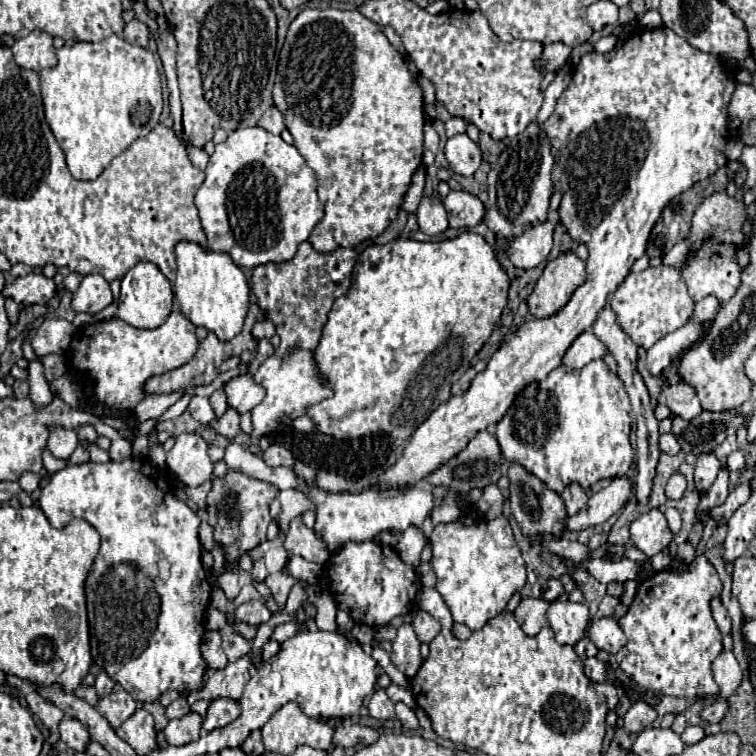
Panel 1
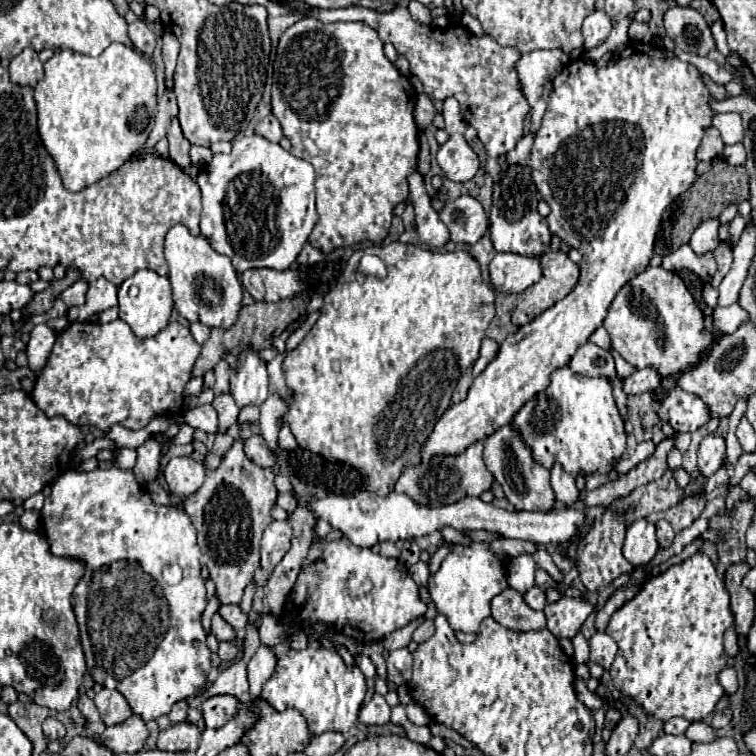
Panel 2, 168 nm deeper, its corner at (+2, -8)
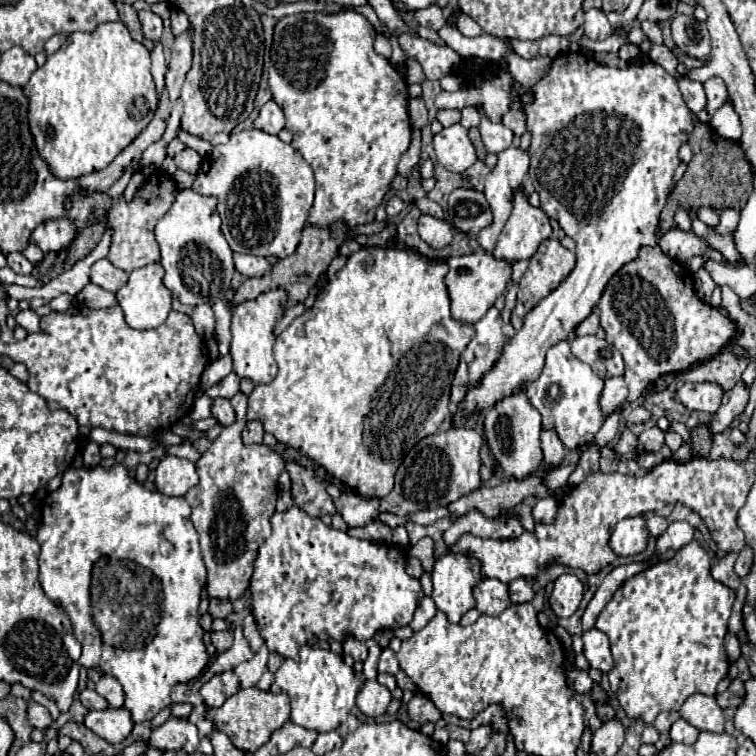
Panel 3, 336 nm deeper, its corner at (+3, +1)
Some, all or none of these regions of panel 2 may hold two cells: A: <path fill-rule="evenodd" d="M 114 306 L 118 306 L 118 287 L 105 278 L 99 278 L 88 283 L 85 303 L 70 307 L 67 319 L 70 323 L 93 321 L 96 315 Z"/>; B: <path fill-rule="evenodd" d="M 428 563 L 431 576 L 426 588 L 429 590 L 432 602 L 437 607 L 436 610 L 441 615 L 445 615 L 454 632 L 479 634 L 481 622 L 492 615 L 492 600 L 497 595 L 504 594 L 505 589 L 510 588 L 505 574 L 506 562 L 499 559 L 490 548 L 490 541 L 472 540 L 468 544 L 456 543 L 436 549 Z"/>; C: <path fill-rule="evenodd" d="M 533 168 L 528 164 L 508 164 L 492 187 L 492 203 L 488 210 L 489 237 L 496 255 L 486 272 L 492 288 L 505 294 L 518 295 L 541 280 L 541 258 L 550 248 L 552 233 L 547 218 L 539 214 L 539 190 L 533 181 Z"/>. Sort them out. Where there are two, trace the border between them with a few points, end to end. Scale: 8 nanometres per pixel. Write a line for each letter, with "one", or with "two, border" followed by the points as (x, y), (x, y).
A: one
B: two, border (450, 545), (441, 561), (432, 576)
C: two, border (497, 252), (510, 251), (529, 256), (539, 256)

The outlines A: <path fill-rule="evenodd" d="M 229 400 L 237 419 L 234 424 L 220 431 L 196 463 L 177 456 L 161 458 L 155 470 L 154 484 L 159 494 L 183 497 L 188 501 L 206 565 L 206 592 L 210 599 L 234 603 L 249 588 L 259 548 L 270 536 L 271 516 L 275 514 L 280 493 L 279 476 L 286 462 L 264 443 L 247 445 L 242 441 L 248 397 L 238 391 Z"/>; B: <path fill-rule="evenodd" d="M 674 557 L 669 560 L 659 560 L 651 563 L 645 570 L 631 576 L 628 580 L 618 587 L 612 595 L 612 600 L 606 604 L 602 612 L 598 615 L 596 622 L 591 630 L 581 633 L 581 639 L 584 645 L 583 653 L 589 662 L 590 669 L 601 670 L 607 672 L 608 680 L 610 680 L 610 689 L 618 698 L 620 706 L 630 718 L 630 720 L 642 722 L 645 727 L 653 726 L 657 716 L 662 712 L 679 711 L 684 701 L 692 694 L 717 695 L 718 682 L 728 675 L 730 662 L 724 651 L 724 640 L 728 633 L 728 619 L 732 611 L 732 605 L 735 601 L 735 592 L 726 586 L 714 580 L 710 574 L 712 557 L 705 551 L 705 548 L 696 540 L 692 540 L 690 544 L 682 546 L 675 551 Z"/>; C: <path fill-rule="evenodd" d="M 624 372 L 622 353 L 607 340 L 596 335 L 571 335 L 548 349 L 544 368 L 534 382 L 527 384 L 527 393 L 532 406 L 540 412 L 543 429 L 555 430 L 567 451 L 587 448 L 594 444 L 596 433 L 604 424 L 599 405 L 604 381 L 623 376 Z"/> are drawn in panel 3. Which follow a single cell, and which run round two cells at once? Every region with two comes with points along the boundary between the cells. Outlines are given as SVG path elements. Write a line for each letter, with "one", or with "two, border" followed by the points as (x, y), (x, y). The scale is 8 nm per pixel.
A: two, border (195, 463), (195, 472), (198, 480), (182, 496)
B: two, border (592, 627), (599, 629), (609, 641), (613, 665), (607, 672)
C: two, border (574, 336), (570, 342), (571, 351), (584, 361), (599, 377), (605, 380)

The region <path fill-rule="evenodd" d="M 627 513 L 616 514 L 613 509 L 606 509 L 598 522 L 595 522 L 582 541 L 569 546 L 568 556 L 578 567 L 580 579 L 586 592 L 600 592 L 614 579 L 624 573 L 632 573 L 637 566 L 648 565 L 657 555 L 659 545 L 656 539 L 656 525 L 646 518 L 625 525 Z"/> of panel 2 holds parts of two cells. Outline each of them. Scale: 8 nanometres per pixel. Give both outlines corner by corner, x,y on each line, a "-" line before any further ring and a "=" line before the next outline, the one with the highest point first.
606,509
582,541
569,546
568,556
576,562
579,578
586,587
586,592
600,592
620,575
632,573
634,570
634,566
625,559
621,549
626,537
626,517
627,513
616,514
613,509
=
646,518
633,521
629,526
626,526
626,537
621,549
625,559
634,568
648,565
659,551
656,525
649,523

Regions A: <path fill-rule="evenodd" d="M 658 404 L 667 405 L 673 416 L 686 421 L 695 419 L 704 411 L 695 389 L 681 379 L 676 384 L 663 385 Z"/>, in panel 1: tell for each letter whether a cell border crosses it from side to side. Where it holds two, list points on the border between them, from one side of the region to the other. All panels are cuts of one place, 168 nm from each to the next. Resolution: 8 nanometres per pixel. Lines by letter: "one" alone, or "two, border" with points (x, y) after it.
A: one

